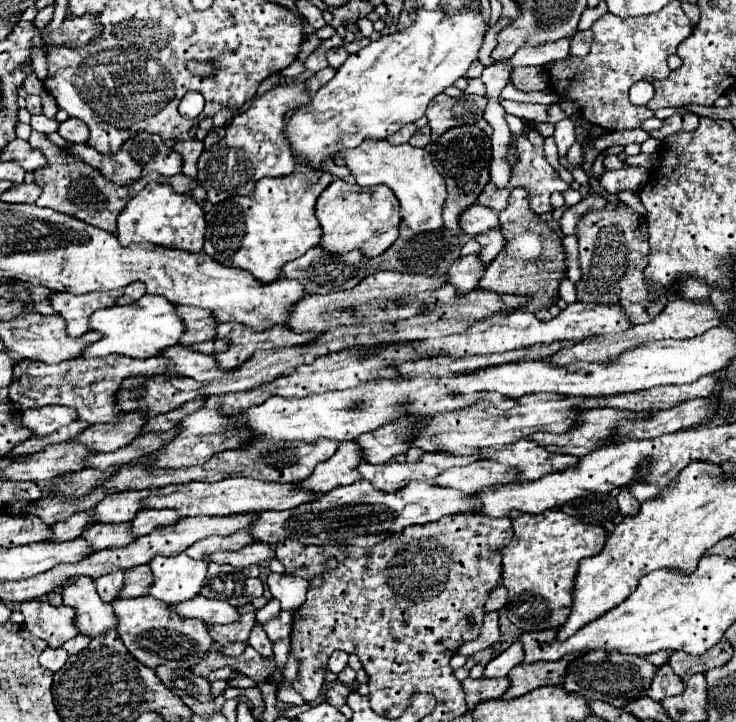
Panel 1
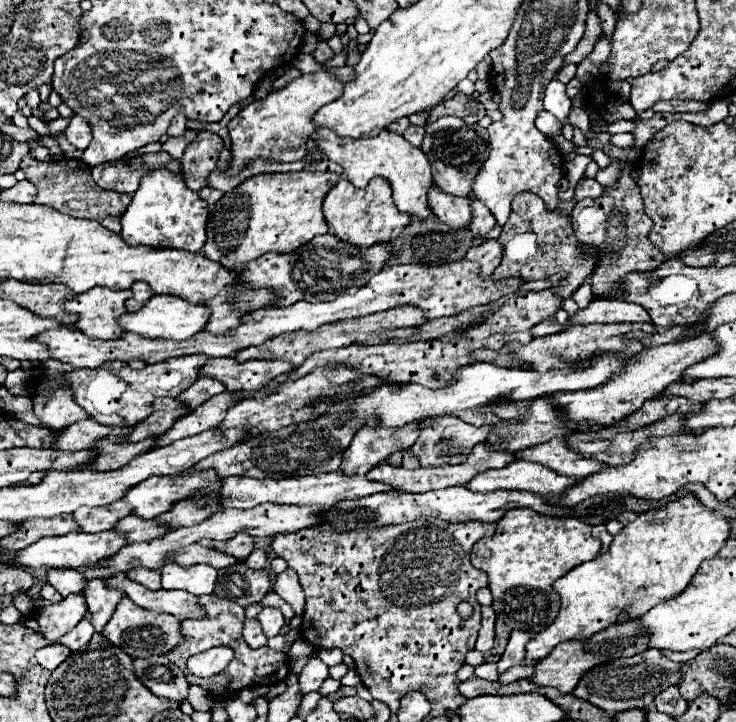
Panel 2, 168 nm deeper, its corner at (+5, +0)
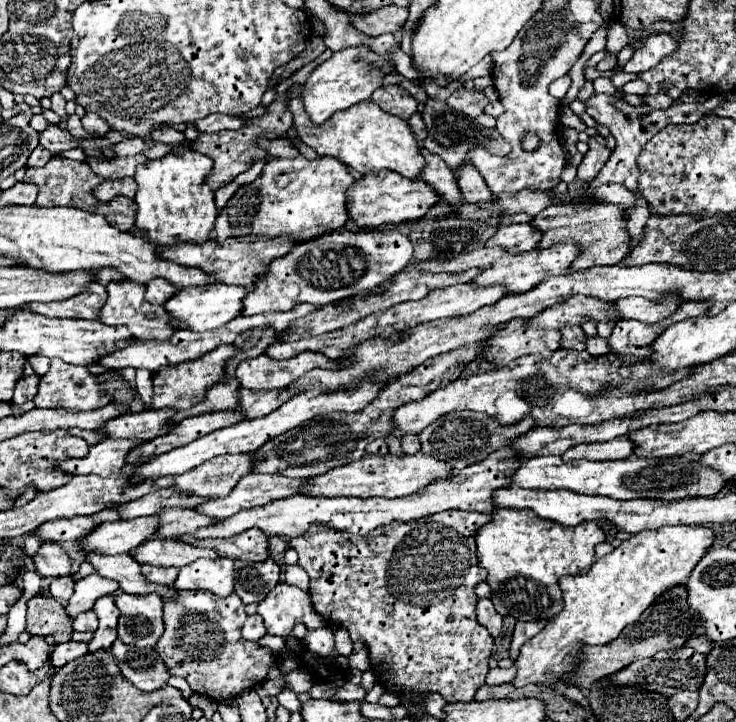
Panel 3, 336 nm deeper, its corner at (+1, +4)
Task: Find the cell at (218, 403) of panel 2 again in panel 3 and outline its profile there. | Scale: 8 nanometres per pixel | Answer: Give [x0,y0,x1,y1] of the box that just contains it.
[240,389,296,419]

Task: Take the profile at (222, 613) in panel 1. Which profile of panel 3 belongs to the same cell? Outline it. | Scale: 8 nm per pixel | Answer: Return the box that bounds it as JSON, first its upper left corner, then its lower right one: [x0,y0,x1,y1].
[86,551,174,599]

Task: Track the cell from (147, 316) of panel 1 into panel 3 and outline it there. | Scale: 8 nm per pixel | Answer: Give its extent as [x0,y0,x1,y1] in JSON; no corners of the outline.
[166,283,252,331]

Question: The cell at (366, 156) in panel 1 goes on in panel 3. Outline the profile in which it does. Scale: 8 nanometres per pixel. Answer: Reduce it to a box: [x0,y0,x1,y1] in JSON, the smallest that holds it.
[288,85,424,179]

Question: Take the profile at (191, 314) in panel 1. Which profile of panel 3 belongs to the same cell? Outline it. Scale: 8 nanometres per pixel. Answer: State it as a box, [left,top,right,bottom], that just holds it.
[242,229,412,315]

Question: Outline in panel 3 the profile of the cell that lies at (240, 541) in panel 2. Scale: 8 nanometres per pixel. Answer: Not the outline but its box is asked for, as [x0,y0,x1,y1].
[180,529,268,561]

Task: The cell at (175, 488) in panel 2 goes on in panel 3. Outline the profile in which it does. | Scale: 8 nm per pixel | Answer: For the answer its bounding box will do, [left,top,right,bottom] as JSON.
[176,453,262,497]

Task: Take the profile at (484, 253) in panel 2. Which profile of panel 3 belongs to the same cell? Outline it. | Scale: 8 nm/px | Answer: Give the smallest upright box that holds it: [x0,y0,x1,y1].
[486,223,542,251]

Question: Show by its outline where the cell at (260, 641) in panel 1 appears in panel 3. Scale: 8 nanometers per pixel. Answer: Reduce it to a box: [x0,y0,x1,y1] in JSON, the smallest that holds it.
[242,613,266,641]

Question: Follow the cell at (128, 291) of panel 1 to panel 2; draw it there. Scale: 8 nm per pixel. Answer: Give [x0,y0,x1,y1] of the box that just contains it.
[126,281,154,311]

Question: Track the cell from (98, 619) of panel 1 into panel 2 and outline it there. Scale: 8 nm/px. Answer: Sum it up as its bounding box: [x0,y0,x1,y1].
[46,569,86,597]

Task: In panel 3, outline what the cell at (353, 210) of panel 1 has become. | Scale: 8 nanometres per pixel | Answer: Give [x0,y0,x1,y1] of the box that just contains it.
[348,169,440,229]

